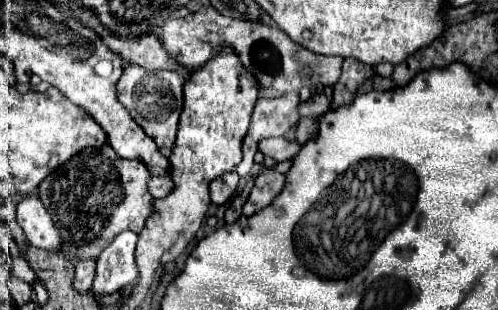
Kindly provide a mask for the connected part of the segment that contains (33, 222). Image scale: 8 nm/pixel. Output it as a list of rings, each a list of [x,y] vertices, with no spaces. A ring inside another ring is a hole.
[[[27,197],[17,205],[17,223],[33,247],[45,249],[47,253],[63,253],[61,233],[39,197]]]

